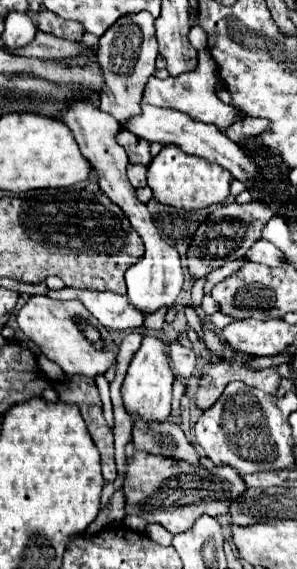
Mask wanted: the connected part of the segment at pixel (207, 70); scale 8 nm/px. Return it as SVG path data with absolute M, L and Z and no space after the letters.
M202 51L202 59L198 61L196 71L190 73L182 73L178 77L166 77L166 79L158 79L156 75L152 79L148 79L142 101L150 103L150 105L158 105L158 107L170 107L176 111L182 111L186 115L190 115L196 121L204 121L204 123L212 123L218 129L226 129L228 125L232 125L238 119L244 119L246 115L240 113L240 109L236 109L234 105L226 105L218 99L218 95L214 93L214 83L218 77L218 69L214 59L208 55L208 51Z

